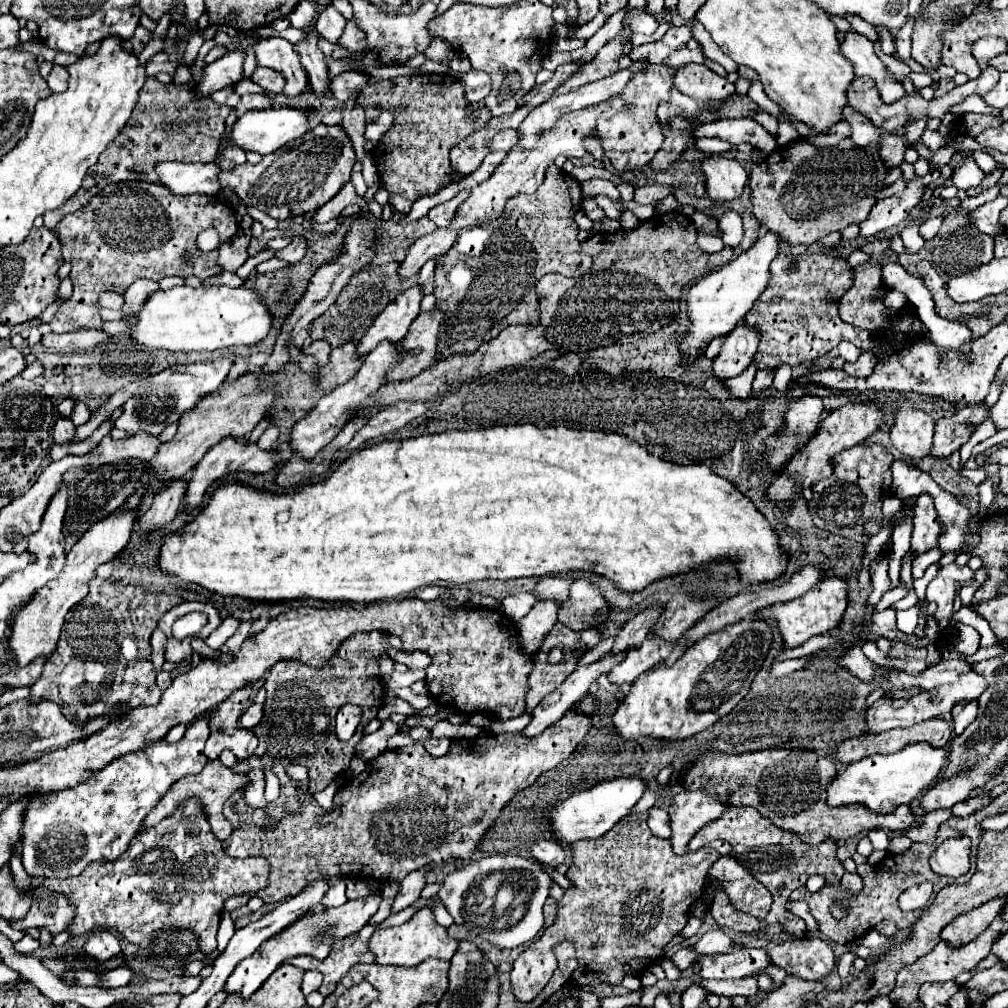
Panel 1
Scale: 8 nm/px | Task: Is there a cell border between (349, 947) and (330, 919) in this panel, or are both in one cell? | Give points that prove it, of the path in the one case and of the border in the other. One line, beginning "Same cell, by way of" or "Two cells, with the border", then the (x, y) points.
Two cells, with the border (286, 964), (287, 958), (297, 956), (312, 956), (318, 961), (326, 960), (336, 941), (357, 934), (358, 931), (361, 931), (368, 924)

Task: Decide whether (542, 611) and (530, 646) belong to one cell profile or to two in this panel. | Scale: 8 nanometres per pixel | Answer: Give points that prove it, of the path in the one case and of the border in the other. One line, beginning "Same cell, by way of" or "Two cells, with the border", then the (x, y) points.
Same cell, by way of (532, 628)

